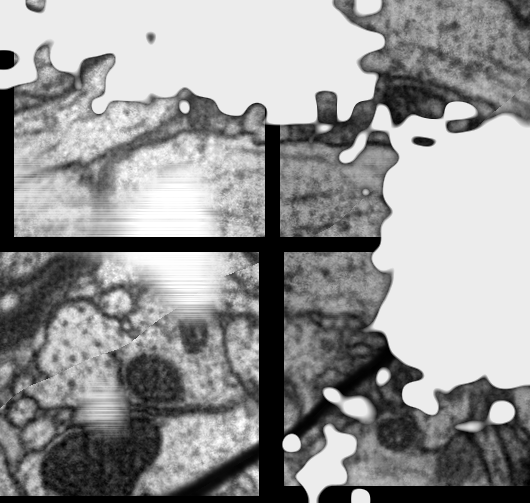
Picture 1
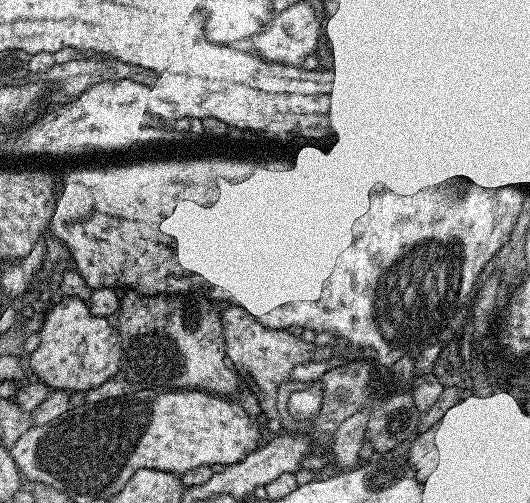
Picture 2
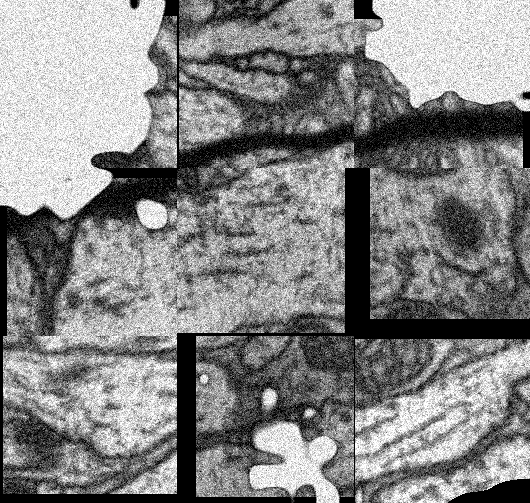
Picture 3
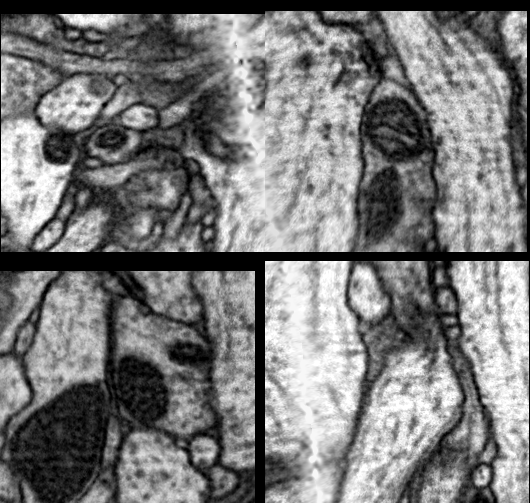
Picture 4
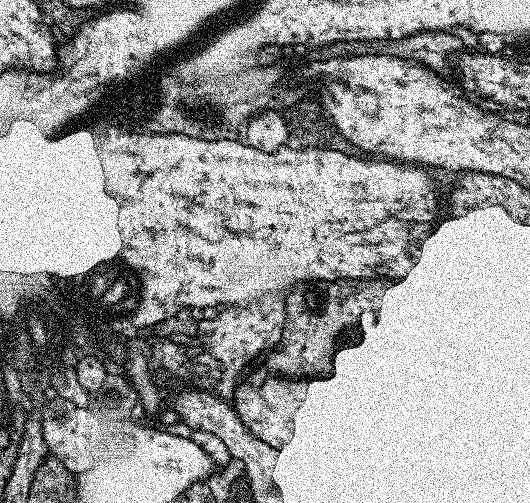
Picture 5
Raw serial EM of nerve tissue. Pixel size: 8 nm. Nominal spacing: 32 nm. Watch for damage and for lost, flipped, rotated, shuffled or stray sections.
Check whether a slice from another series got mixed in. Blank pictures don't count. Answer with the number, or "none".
none

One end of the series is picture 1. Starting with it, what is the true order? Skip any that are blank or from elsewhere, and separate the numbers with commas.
1, 5, 4, 2, 3

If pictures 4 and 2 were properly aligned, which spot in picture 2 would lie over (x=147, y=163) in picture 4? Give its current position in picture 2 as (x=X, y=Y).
(x=371, y=397)

